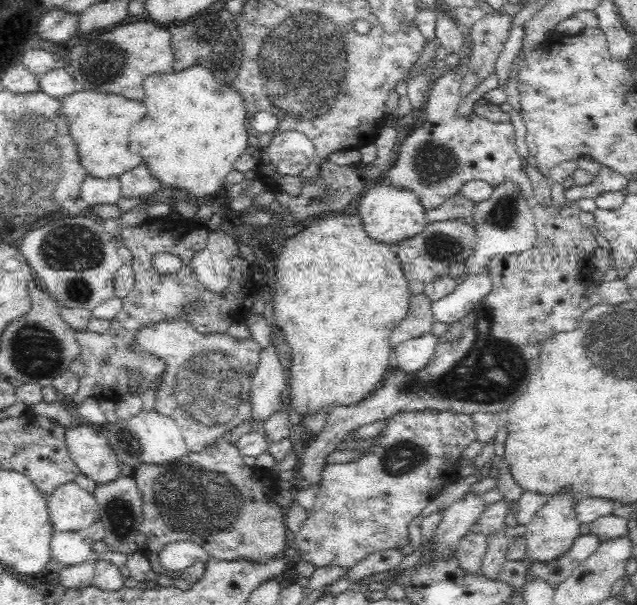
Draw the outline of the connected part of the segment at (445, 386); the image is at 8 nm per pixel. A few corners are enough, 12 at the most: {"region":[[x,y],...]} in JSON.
{"region":[[532,207],[535,247],[495,256],[493,289],[335,405],[294,491],[353,429],[398,411],[506,413],[544,341],[579,327],[597,239]]}

